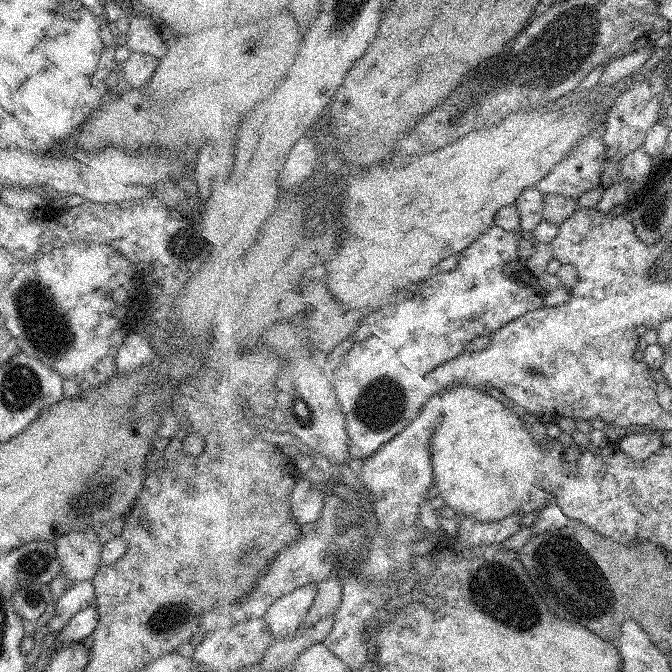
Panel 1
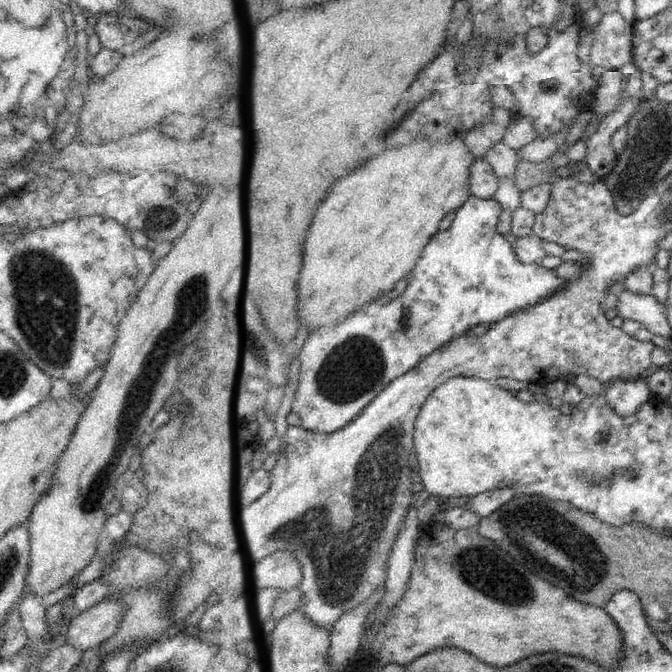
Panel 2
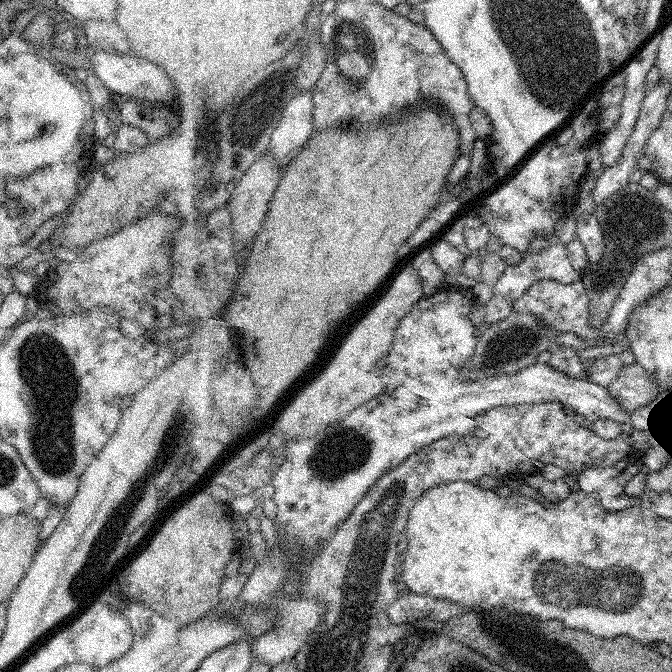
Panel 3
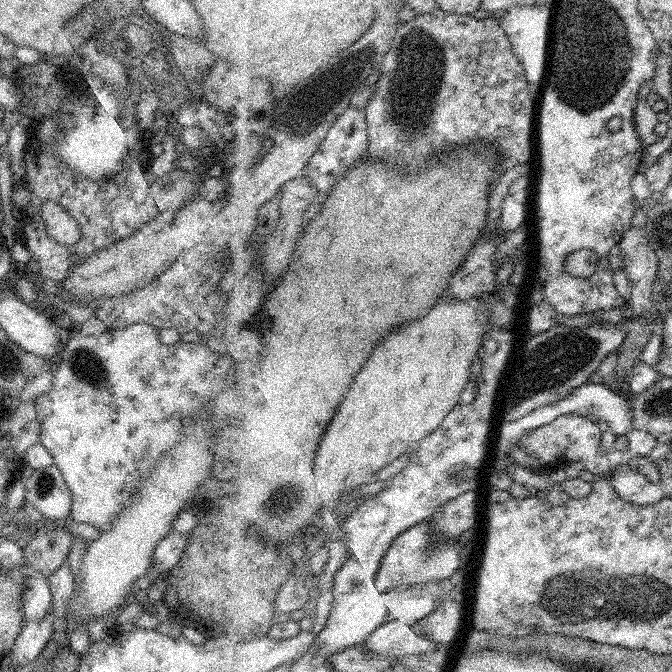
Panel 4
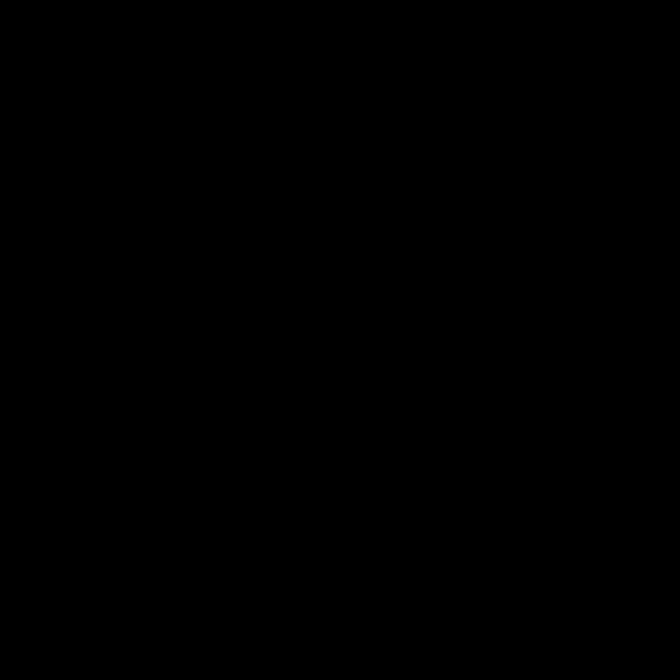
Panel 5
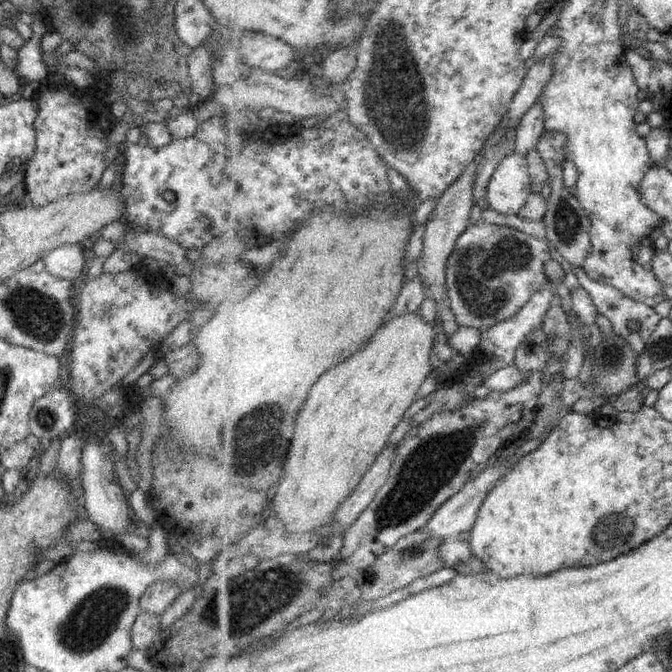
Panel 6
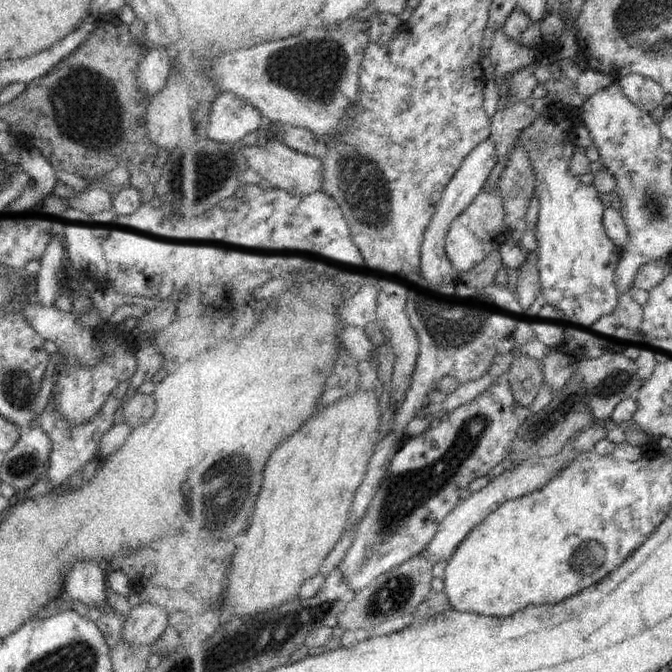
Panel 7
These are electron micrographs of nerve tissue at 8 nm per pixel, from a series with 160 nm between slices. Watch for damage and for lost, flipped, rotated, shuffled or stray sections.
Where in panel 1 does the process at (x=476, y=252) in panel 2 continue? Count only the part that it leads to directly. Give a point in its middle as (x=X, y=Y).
(x=384, y=382)

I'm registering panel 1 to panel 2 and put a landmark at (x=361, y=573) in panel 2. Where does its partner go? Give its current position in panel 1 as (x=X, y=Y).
(x=394, y=605)

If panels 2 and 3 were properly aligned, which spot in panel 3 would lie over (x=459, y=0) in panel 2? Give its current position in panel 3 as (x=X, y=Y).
(x=490, y=101)

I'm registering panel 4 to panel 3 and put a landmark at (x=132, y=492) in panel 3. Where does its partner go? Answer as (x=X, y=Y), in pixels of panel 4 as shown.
(x=168, y=500)

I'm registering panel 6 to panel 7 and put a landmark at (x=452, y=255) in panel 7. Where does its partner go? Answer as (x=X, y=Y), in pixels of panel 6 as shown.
(x=495, y=196)

